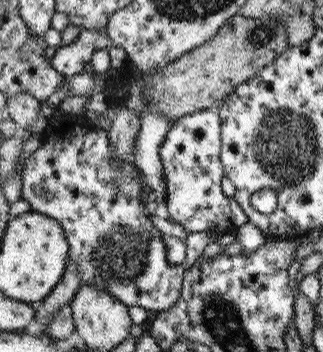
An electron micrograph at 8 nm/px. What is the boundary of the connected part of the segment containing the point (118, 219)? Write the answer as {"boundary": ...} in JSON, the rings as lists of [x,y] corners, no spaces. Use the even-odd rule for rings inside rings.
{"boundary":[[[59,108],[59,113],[55,115],[54,120],[50,121],[50,126],[43,135],[44,142],[42,147],[27,159],[27,170],[23,172],[23,198],[30,203],[31,210],[55,217],[56,220],[62,222],[70,241],[70,254],[72,255],[70,263],[76,263],[78,265],[78,270],[81,271],[81,278],[83,278],[83,285],[98,287],[110,293],[119,301],[122,301],[123,304],[127,304],[128,307],[139,306],[139,308],[144,308],[146,311],[150,310],[155,313],[169,310],[169,308],[175,307],[182,297],[181,282],[183,282],[184,267],[171,266],[171,264],[169,264],[169,253],[167,244],[164,243],[164,238],[162,238],[163,233],[156,230],[153,222],[146,217],[148,216],[149,210],[146,210],[145,207],[152,205],[150,200],[145,202],[141,197],[143,196],[143,192],[145,192],[145,186],[141,183],[141,170],[135,166],[134,162],[121,161],[121,159],[115,155],[115,151],[113,151],[113,147],[111,147],[111,135],[109,134],[110,131],[103,130],[101,127],[97,127],[94,122],[90,122],[84,113],[81,115],[73,115]],[[65,124],[67,124],[67,126],[73,124],[73,132],[58,134],[58,128],[65,126]]]}

